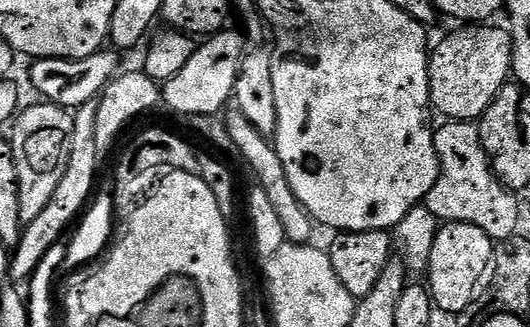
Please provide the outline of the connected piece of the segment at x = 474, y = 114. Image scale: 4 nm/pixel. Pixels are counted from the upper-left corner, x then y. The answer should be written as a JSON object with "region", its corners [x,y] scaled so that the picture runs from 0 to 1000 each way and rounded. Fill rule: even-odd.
{"region":[[[875,76],[855,107],[845,107],[830,135],[817,141],[808,183],[811,223],[813,324],[838,349],[845,370],[898,370],[917,346],[917,333],[932,309],[951,257],[966,229],[966,110],[957,92],[928,76]]]}

